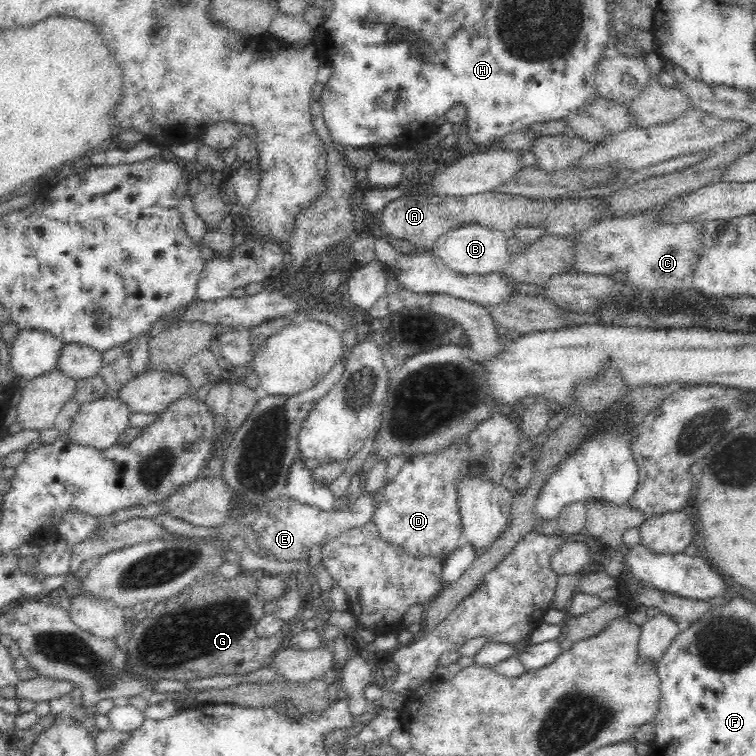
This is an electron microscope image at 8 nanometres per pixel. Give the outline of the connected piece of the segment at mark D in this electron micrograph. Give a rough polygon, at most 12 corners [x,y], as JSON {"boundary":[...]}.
{"boundary":[[501,411],[408,458],[380,489],[380,539],[444,562],[464,542],[457,482],[500,485],[522,438]]}

